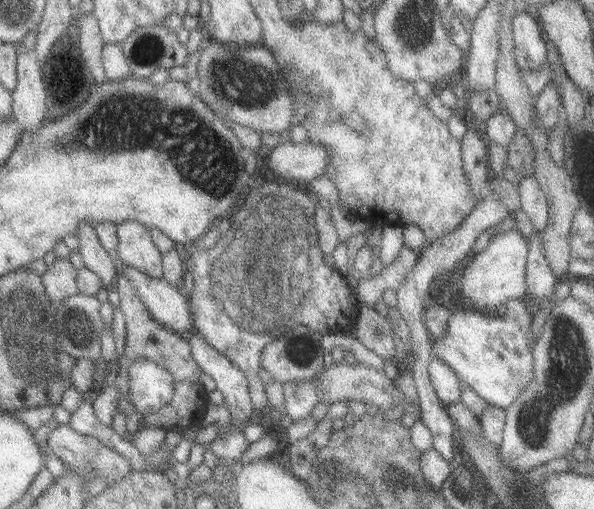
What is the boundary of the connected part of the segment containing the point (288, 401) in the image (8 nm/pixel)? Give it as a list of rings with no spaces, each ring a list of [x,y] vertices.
[[[305,380],[283,385],[282,415],[297,421],[307,417],[317,402],[320,402],[321,391],[313,385],[313,381]]]

